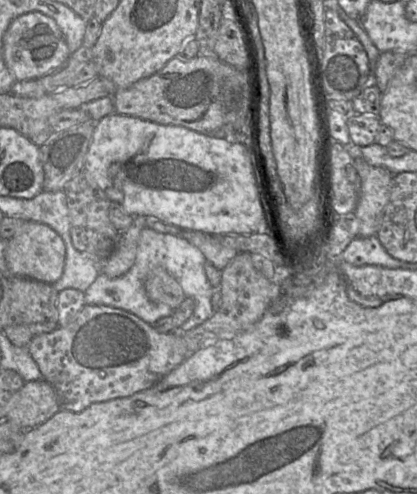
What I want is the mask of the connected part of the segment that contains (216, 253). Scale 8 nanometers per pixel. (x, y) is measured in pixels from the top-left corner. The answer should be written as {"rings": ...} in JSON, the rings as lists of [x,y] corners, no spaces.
{"rings":[[[183,231],[181,235],[176,235],[179,237],[184,237],[190,243],[195,245],[204,254],[206,261],[210,261],[218,270],[222,271],[230,262],[233,260],[239,252],[229,246],[223,246],[217,239],[216,236],[211,234],[206,234],[199,231]]]}

